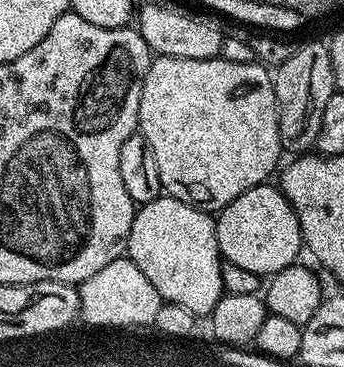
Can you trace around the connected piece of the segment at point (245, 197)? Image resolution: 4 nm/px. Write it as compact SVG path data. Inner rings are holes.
M275 184L254 186L249 192L241 192L237 200L218 211L215 231L220 255L260 276L272 276L287 266L296 265L298 258L295 257L304 249L297 212L293 212L291 201Z

